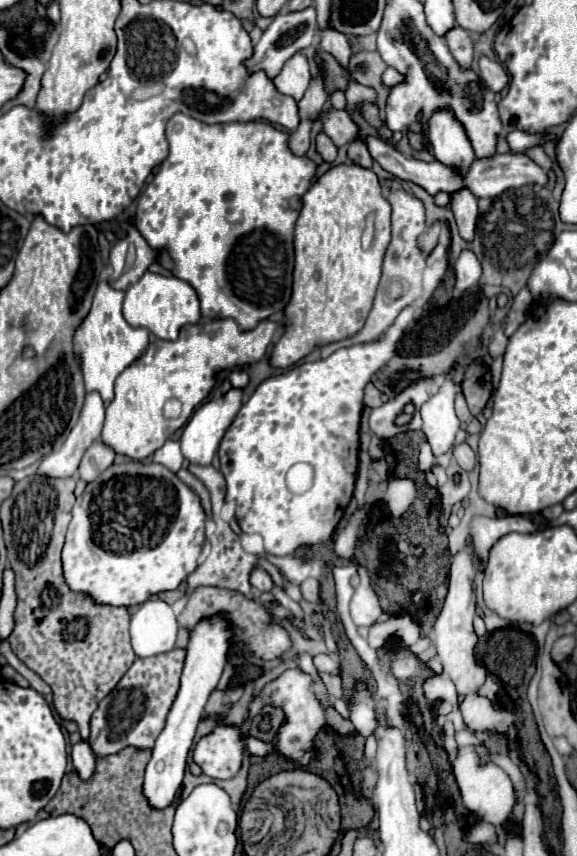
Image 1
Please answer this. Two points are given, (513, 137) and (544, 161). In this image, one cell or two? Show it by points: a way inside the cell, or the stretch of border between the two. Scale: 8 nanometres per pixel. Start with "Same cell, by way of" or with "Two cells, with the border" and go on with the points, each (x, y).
Two cells, with the border (524, 154), (525, 149), (528, 149), (529, 147), (534, 147), (535, 145), (544, 145)

